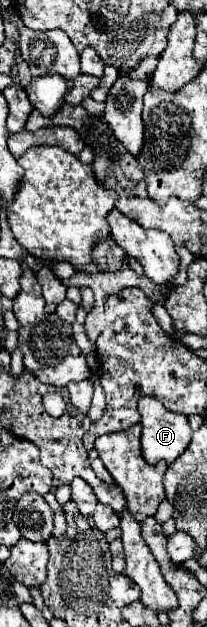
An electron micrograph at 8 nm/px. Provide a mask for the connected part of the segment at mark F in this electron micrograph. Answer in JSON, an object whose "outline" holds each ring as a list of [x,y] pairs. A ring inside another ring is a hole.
{"outline":[[[155,397],[139,399],[141,413],[141,451],[147,463],[173,463],[191,441],[191,427],[185,415],[171,413]]]}

